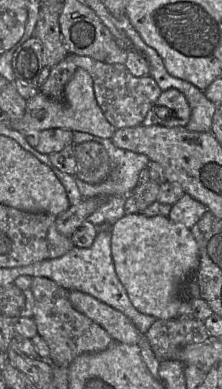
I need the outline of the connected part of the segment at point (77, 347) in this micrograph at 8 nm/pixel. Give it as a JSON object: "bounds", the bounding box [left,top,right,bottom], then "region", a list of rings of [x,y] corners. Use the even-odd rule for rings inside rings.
{"bounds":[29,277,114,368],"region":[[[32,277],[29,288],[35,298],[32,319],[37,333],[49,347],[48,361],[56,367],[68,368],[79,355],[100,352],[111,346],[114,340],[99,324],[73,308],[69,301],[69,290],[46,277]]]}

